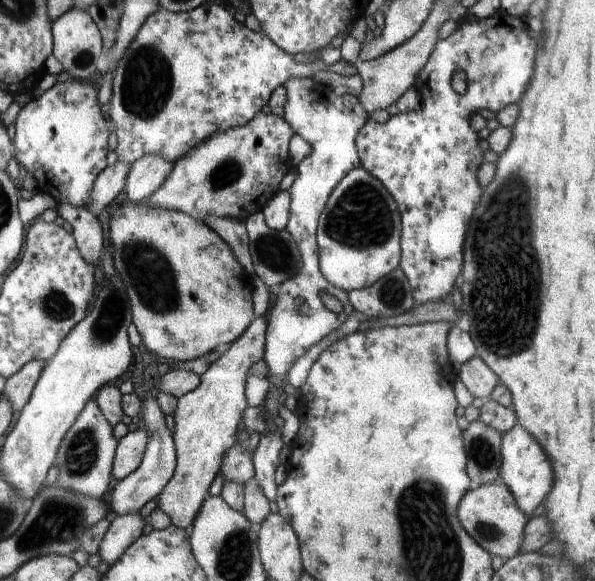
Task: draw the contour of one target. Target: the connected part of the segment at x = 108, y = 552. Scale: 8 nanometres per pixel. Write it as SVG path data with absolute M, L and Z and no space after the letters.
M139 512L127 515L118 515L111 522L109 530L106 532L99 546L98 553L101 560L111 565L121 554L124 554L125 548L131 545L140 535L142 528L147 523L147 518L143 518Z

